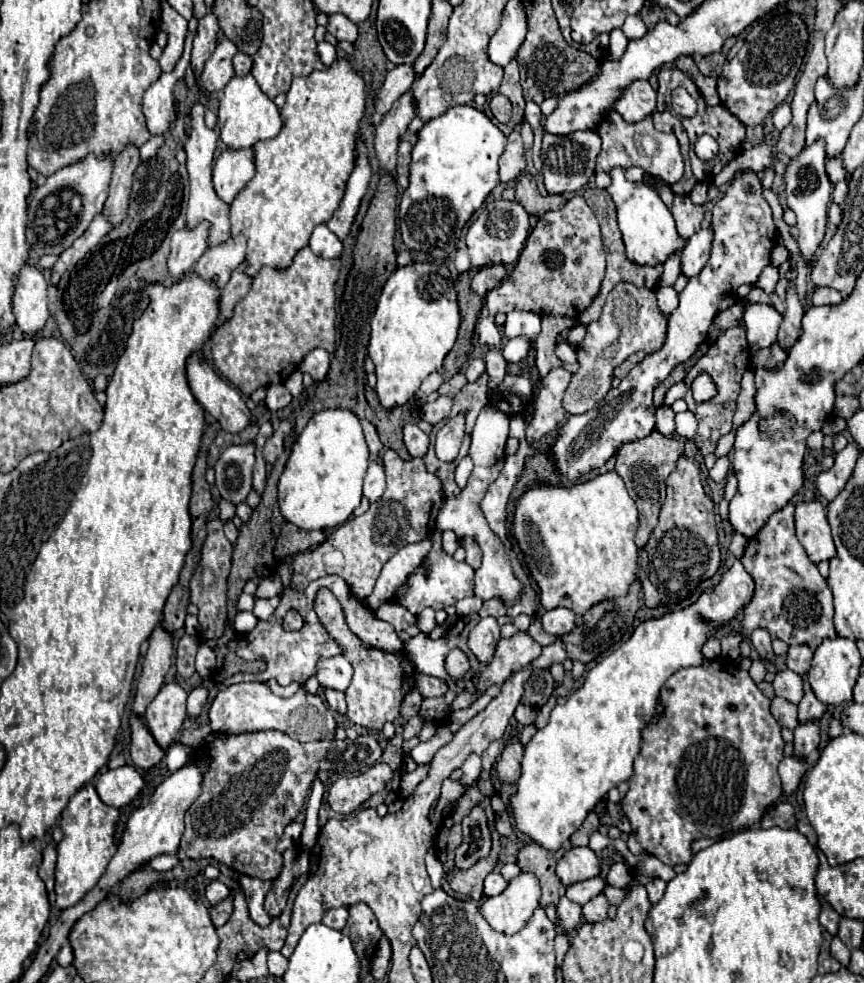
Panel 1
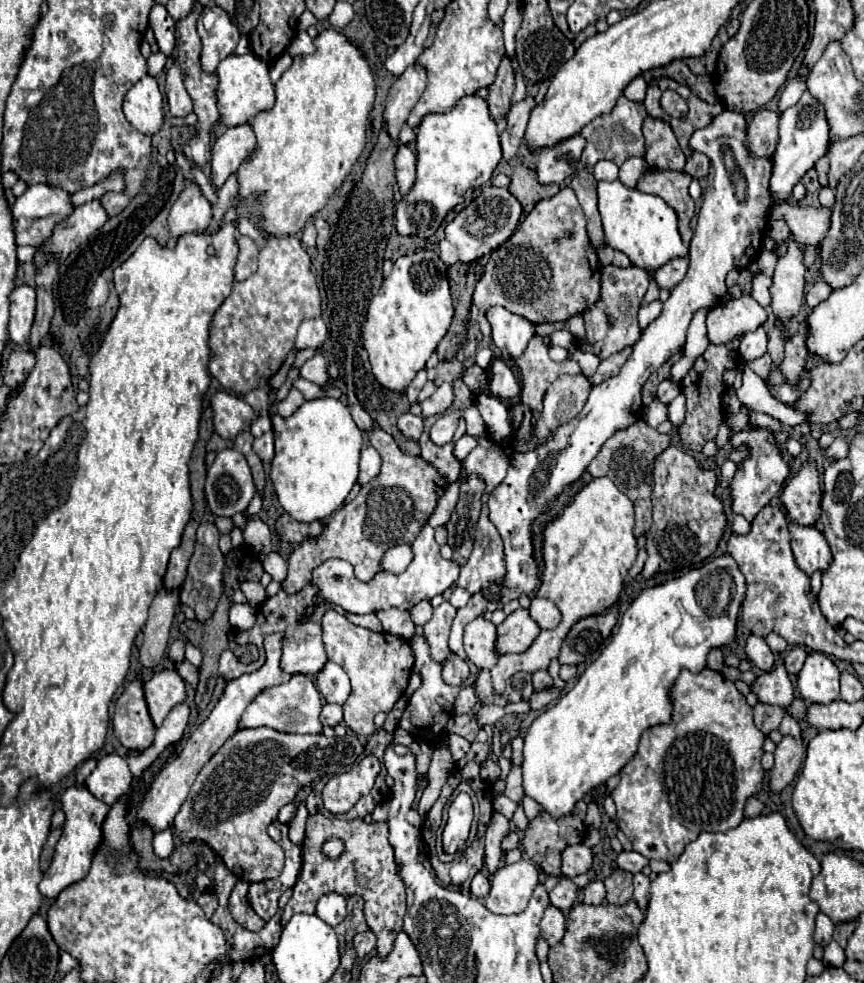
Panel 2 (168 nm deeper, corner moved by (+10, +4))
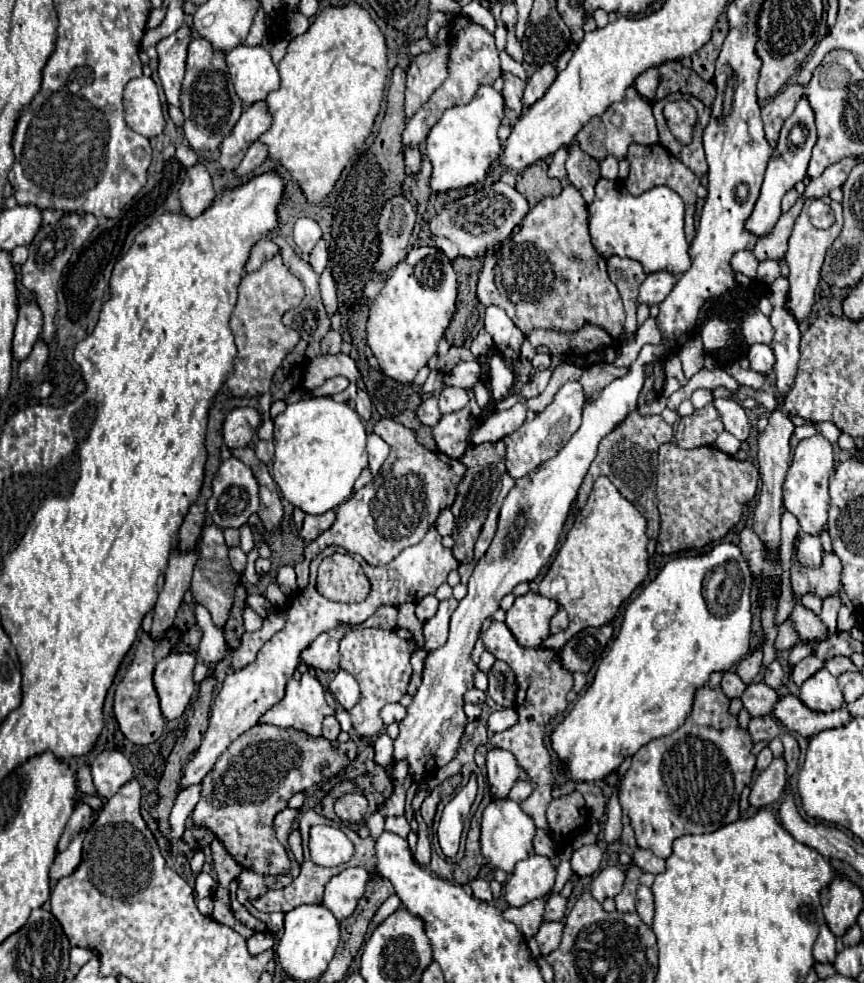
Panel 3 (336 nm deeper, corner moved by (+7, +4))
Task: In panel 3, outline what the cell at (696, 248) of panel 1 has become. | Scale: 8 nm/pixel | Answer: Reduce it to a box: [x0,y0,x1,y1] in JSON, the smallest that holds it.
[638,272,676,306]

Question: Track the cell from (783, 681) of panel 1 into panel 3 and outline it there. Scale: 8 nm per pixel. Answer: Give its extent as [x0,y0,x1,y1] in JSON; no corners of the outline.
[742,682,778,718]

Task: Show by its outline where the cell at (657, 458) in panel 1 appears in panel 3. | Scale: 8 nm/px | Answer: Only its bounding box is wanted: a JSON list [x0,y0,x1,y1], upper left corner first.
[572,410,674,538]

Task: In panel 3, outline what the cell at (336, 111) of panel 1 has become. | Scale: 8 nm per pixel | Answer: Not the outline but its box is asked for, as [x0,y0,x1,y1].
[260,2,388,202]

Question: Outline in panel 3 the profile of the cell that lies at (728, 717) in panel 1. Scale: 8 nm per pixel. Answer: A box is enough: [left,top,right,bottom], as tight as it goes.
[620,686,756,858]

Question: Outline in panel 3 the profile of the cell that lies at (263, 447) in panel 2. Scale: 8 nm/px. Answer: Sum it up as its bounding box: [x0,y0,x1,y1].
[256,440,274,464]

